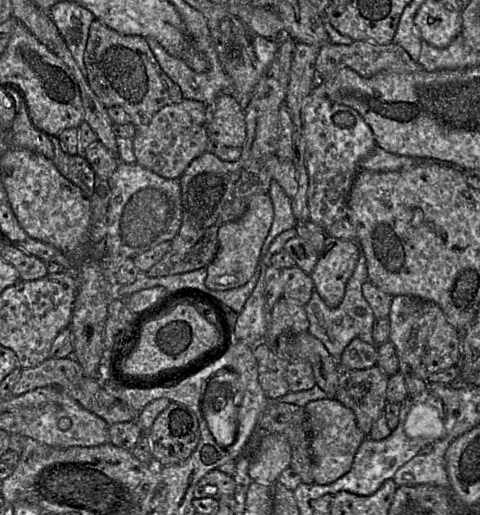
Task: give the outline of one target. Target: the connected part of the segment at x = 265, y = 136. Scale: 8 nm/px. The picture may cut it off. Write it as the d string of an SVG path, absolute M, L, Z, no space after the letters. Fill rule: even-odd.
M288 38L281 44L243 109L246 138L240 147L240 158L233 162L224 161L213 152L207 151L195 158L179 178L183 211L181 227L170 241L168 252L145 272L146 276L164 277L207 267L218 251L219 228L225 223L238 220L253 196L268 194L273 178L266 163L277 149L280 135L279 111L286 98L296 43L292 38Z

